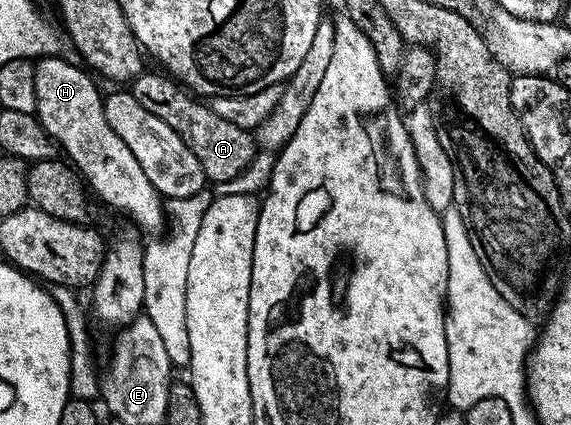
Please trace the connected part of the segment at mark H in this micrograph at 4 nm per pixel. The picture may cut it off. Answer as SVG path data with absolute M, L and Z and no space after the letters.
M64 57L35 60L36 118L70 160L71 166L82 176L95 198L97 195L102 202L125 211L141 232L163 232L166 224L165 200L154 189L146 173L142 173L142 165L138 165L126 141L122 141L122 137L110 129L104 112L104 99L96 88L97 80L83 66L80 67L67 63Z

